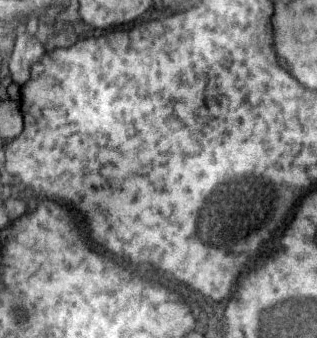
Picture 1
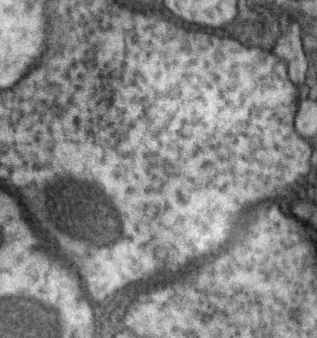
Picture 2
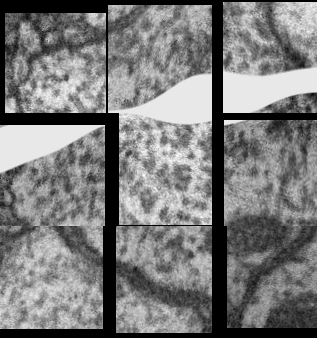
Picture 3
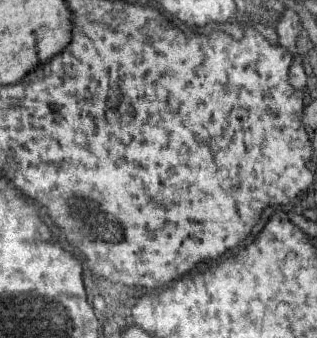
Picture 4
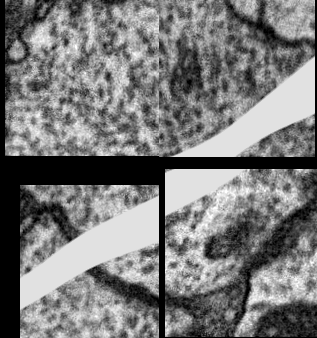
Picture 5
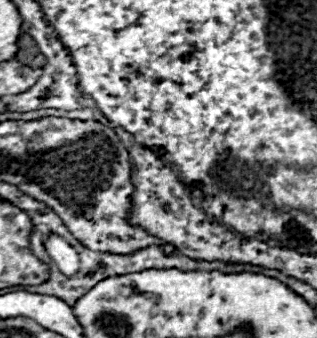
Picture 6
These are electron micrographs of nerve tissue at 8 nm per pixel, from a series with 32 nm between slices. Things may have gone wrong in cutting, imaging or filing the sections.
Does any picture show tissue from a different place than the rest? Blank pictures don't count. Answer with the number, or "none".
6

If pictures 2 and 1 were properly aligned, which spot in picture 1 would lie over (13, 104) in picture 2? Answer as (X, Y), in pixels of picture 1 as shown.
(303, 104)

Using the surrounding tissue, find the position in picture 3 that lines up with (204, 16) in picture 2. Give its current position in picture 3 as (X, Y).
(112, 13)

